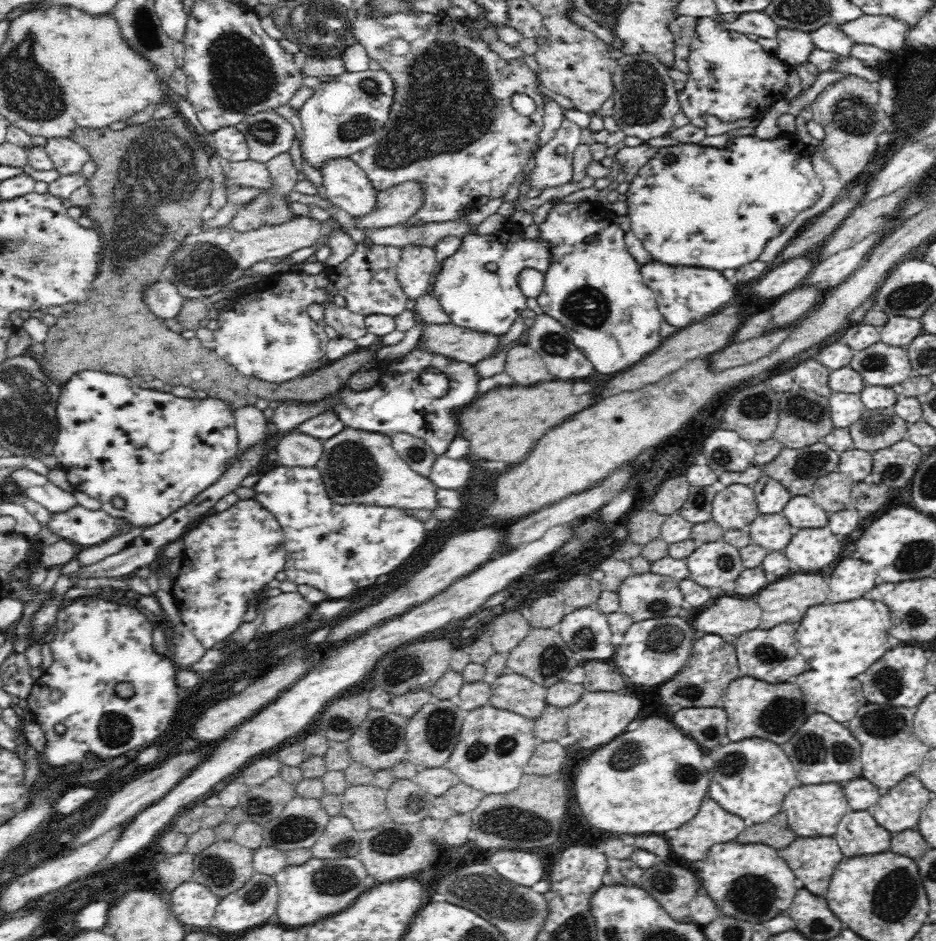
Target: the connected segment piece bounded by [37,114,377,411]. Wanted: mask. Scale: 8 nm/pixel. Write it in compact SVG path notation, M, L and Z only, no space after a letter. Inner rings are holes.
M180 115L171 117L170 119L146 122L139 126L124 126L124 130L111 130L108 128L102 129L83 129L73 135L74 138L82 145L88 152L91 160L93 160L96 170L92 170L92 176L94 180L102 182L106 178L106 184L100 186L100 184L91 184L90 191L91 197L94 198L92 202L92 210L98 210L98 216L89 216L91 220L96 220L98 224L98 234L100 235L100 262L98 262L98 274L96 278L92 281L91 289L88 293L87 300L77 303L74 310L70 312L63 312L60 317L56 319L54 326L48 327L48 333L46 338L44 338L44 355L37 357L39 361L39 367L43 373L48 377L52 378L55 382L58 382L60 386L66 384L70 378L72 378L76 373L82 372L82 370L95 370L95 371L107 371L108 373L116 373L119 375L124 375L125 377L131 378L132 376L143 376L146 374L152 375L154 378L162 379L164 383L169 383L170 385L184 385L194 388L202 388L207 392L208 396L216 396L216 398L224 401L230 409L233 411L238 410L240 407L253 406L256 399L266 398L266 400L302 400L310 401L312 399L320 400L323 398L332 395L334 392L337 392L345 383L347 384L348 379L358 372L366 362L374 361L376 357L377 350L370 349L370 347L359 347L354 352L346 354L340 360L326 364L324 367L316 369L314 372L309 375L298 377L292 379L291 381L284 381L281 383L269 383L257 379L256 377L249 377L239 373L236 369L233 369L226 361L222 360L217 356L217 353L214 352L212 347L204 347L204 345L197 339L186 340L184 336L181 336L180 333L170 331L170 328L164 324L164 319L156 316L148 307L148 303L144 301L144 294L148 292L148 288L152 284L156 284L160 280L160 276L164 271L164 267L167 264L167 260L171 255L171 252L176 249L177 244L183 240L183 238L190 234L196 233L199 230L201 220L201 214L204 214L205 206L208 206L209 202L209 191L212 190L212 183L207 175L207 170L209 167L209 158L213 154L213 151L204 147L197 136L192 134L190 128L186 126L186 122L181 118ZM116 176L117 181L112 184L110 180Z

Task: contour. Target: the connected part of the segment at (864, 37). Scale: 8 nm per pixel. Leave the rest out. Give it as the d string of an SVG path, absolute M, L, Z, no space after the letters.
M862 14L846 22L842 29L854 44L868 44L886 52L896 52L909 45L910 23L884 14Z

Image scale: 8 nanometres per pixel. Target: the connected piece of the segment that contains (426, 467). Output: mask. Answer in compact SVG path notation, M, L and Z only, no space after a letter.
M396 433L391 436L391 445L411 467L411 471L429 477L437 455L424 439L408 433Z

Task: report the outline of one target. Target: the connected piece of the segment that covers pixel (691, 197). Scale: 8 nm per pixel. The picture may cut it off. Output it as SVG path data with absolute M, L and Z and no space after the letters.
M794 132L770 140L734 136L724 148L696 143L660 148L629 183L625 202L632 230L656 262L668 266L712 266L721 271L740 268L760 258L769 240L782 234L798 214L821 198L824 187L811 163L813 153L814 146L797 139Z

